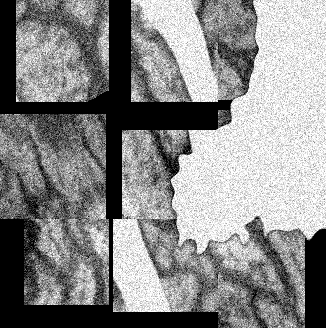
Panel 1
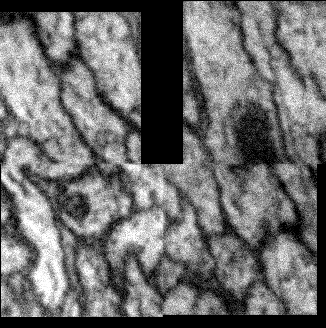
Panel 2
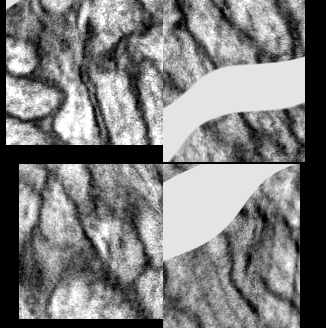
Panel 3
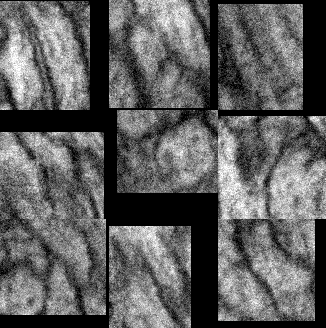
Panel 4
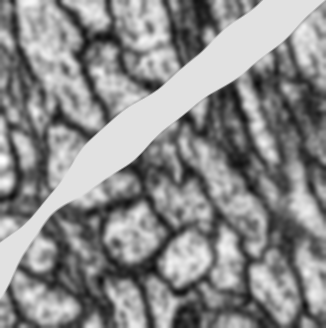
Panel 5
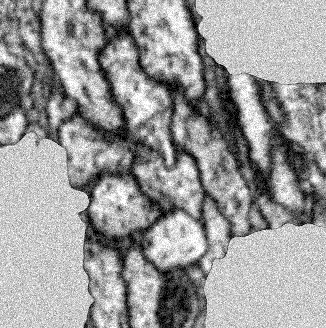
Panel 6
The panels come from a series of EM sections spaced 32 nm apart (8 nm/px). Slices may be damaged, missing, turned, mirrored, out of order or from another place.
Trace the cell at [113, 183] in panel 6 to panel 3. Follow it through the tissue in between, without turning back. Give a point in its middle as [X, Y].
[103, 17]

